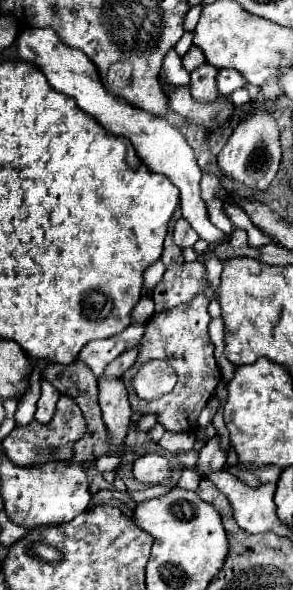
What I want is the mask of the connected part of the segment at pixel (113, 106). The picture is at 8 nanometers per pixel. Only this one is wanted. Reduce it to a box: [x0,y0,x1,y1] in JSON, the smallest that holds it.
[16,28,226,244]

